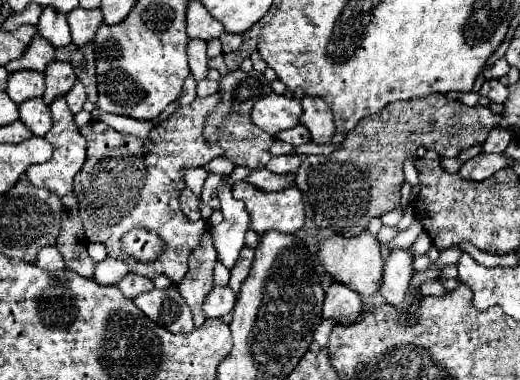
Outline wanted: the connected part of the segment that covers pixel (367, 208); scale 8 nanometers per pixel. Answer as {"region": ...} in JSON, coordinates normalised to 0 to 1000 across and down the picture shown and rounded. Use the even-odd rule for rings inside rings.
{"region":[[[821,250],[790,266],[763,266],[744,276],[737,292],[721,303],[698,308],[683,339],[675,339],[663,366],[656,371],[656,392],[640,397],[633,408],[594,408],[583,418],[571,461],[567,461],[567,492],[587,513],[587,524],[598,534],[606,555],[606,587],[617,603],[637,603],[648,618],[660,624],[683,624],[694,618],[710,576],[733,571],[744,555],[756,555],[767,539],[771,524],[771,487],[775,487],[775,429],[787,413],[798,413],[798,397],[813,382],[817,392],[840,397],[852,413],[879,413],[890,392],[902,392],[910,382],[929,382],[940,345],[952,339],[963,324],[963,303],[952,303],[940,282],[913,276],[898,282],[887,266],[875,266],[856,250]]]}

